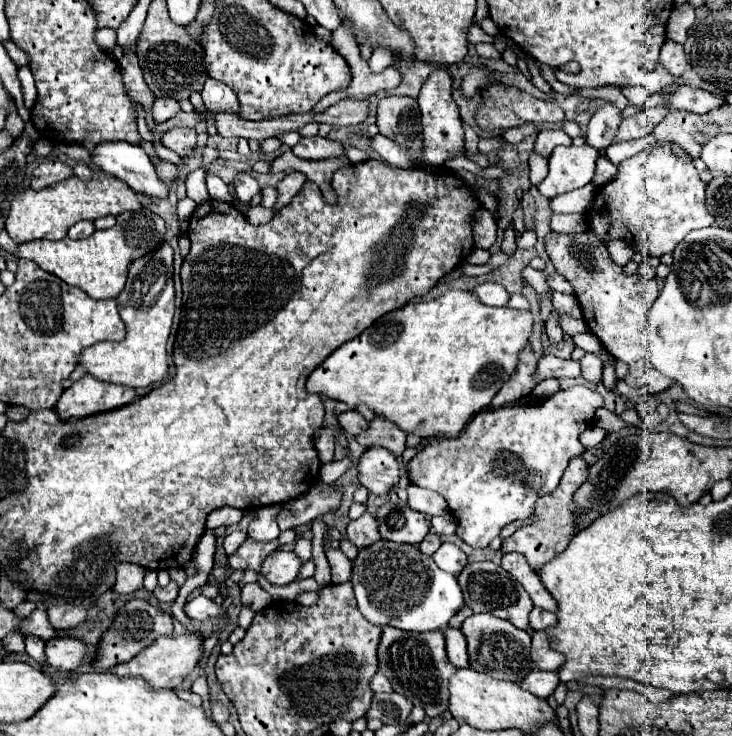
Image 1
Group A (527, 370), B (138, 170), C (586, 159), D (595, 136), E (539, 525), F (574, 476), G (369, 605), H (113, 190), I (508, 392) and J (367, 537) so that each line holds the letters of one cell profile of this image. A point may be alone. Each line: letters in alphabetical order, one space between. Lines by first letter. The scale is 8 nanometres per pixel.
A I
B
C
D
E F
G
H
J

